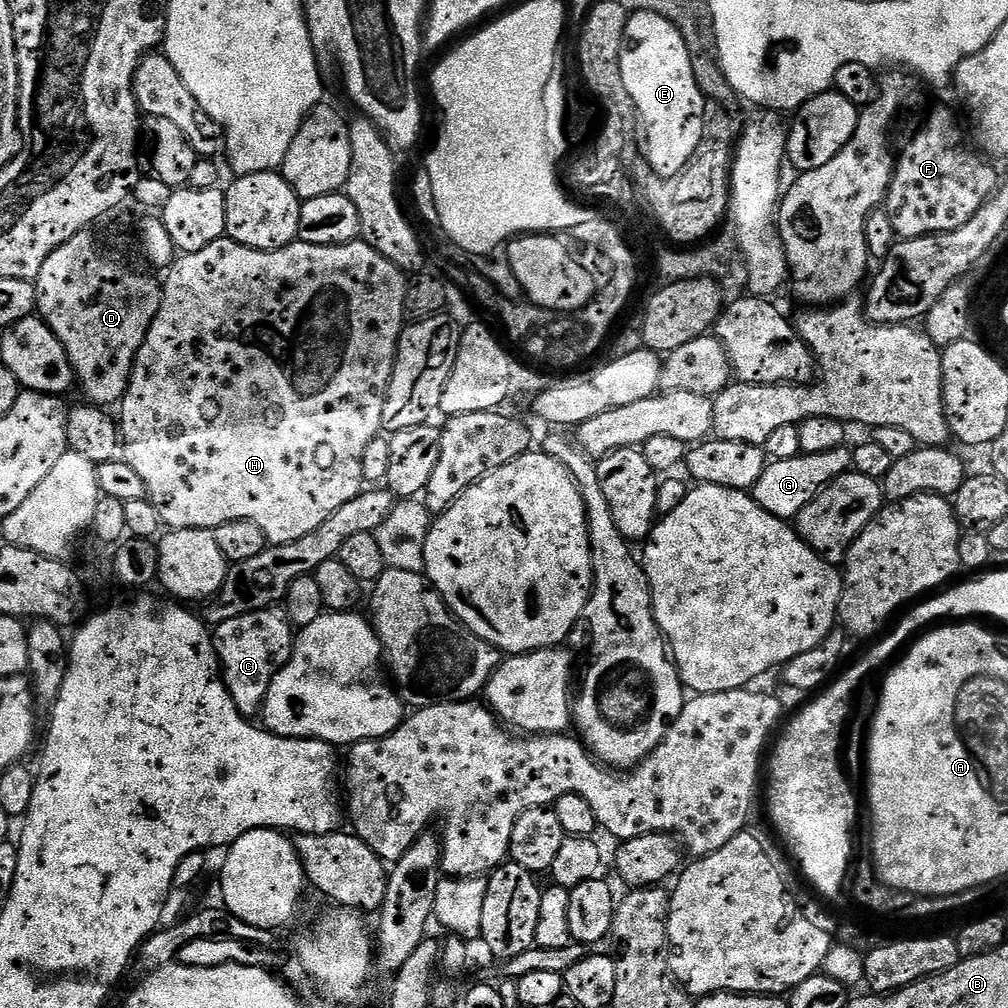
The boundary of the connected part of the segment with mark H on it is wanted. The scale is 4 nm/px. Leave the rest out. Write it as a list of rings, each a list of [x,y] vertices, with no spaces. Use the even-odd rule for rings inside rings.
[[[221,238],[210,242],[210,246],[202,246],[202,250],[197,252],[186,252],[177,255],[174,263],[167,269],[166,275],[168,277],[163,277],[162,280],[160,309],[142,342],[142,346],[136,352],[136,357],[132,363],[132,373],[128,379],[128,389],[124,392],[124,397],[118,401],[118,409],[120,408],[118,427],[122,441],[122,458],[138,473],[138,478],[142,478],[142,482],[146,482],[148,499],[158,510],[158,518],[165,529],[194,530],[195,528],[211,528],[215,530],[218,526],[222,526],[222,522],[249,520],[258,526],[262,526],[269,545],[298,542],[298,538],[302,538],[305,534],[310,534],[310,530],[322,526],[322,522],[326,522],[326,518],[330,518],[330,514],[334,514],[334,510],[338,510],[338,506],[346,506],[346,502],[350,502],[350,498],[354,498],[359,492],[365,491],[366,481],[362,474],[362,454],[366,451],[366,446],[370,446],[370,442],[374,442],[374,438],[381,435],[382,410],[388,397],[388,383],[392,377],[392,367],[396,364],[396,348],[400,344],[400,333],[406,327],[404,299],[408,289],[408,280],[405,273],[398,266],[394,266],[394,262],[390,262],[382,254],[378,254],[378,250],[374,250],[360,238],[351,240],[349,244],[302,244],[293,242],[284,248],[270,250],[269,252],[254,250],[250,246],[242,246],[233,240]]]

